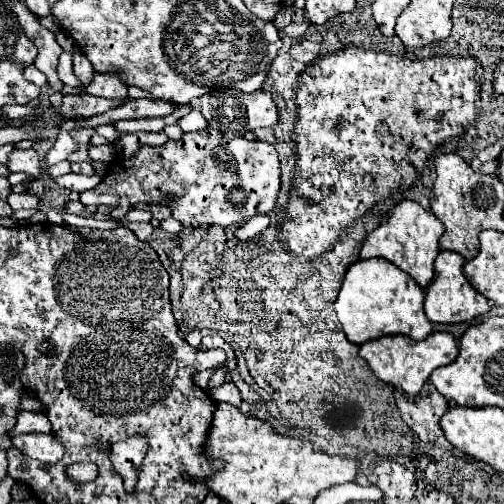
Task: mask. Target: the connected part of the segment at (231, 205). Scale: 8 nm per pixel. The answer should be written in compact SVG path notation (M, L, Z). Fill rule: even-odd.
M205 129L197 133L185 133L181 141L167 141L161 147L141 147L141 151L131 157L119 157L117 163L109 163L105 177L101 183L85 193L81 193L83 205L109 205L111 217L121 219L125 217L135 203L153 203L165 205L171 209L171 215L187 229L191 227L207 227L207 225L241 225L255 215L267 215L275 207L275 199L279 193L279 159L277 151L271 143L263 141L249 141L245 137L229 139L219 129Z

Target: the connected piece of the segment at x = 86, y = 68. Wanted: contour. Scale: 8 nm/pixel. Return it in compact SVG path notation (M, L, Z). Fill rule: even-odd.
M73 53L73 71L75 71L75 75L79 77L79 81L83 83L83 85L89 85L91 81L93 81L93 75L95 75L95 71L93 71L93 65L91 65L91 61L87 61L87 57L83 55L83 53Z

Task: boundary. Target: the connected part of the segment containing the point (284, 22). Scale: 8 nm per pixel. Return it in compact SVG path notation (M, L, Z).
M285 5L277 15L275 15L275 19L273 19L273 25L277 27L277 29L283 29L283 27L287 27L289 23L291 23L291 13L293 13L293 5Z

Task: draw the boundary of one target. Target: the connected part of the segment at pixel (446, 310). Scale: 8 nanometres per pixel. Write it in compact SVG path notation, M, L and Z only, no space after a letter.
M439 251L435 259L435 279L425 289L425 315L433 323L463 323L479 315L485 315L491 307L489 301L477 293L463 277L465 259L455 251Z

